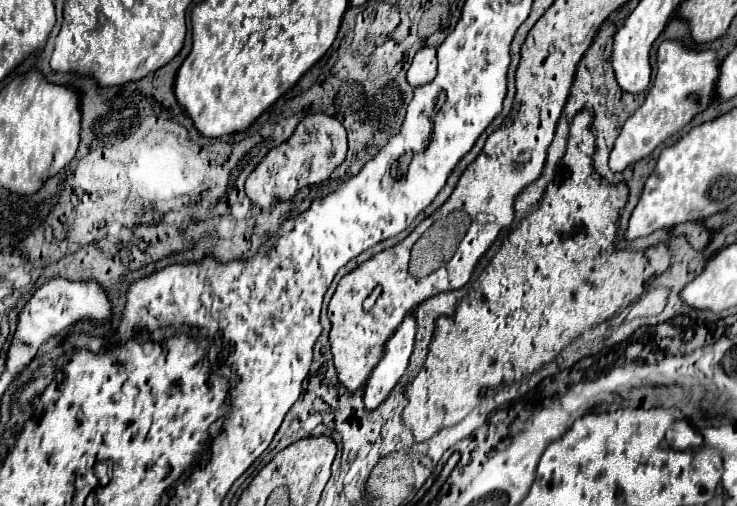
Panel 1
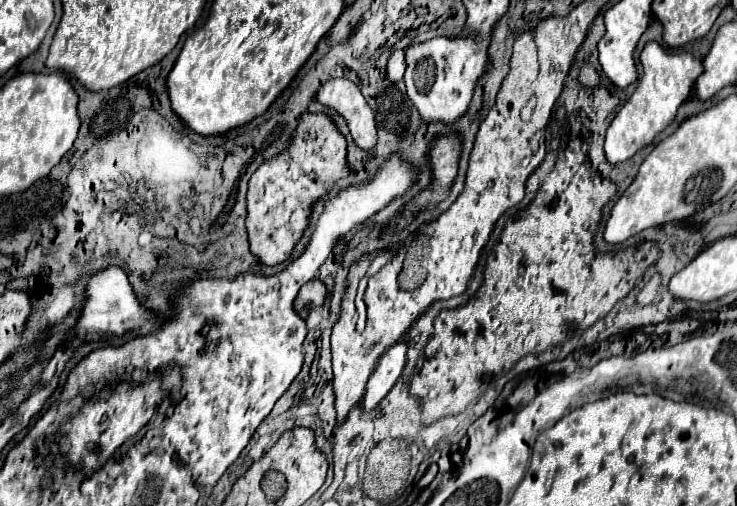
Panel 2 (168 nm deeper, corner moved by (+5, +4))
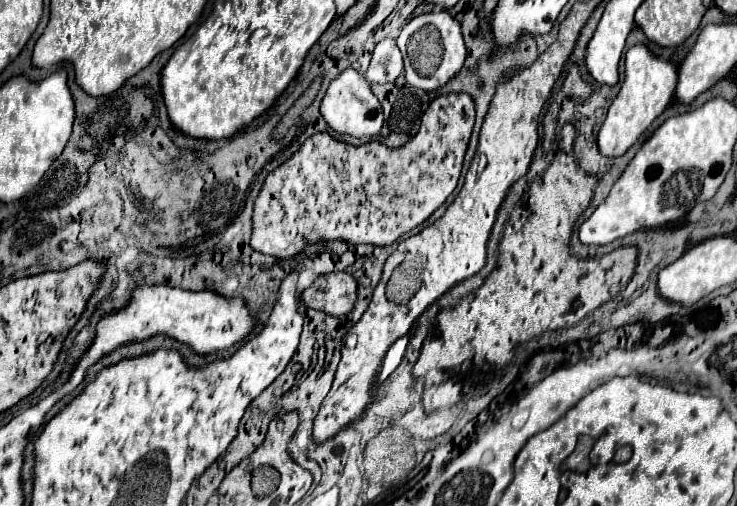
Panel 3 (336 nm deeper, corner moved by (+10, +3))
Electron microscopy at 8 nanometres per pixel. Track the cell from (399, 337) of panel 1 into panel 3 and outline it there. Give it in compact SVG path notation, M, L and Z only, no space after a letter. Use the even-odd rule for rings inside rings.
M404 336L404 338L396 340L396 342L390 346L390 350L388 350L386 358L384 358L384 364L382 364L382 368L380 368L380 374L378 374L378 384L382 384L382 380L388 378L388 376L396 370L396 366L402 362L406 344L408 344L408 338Z

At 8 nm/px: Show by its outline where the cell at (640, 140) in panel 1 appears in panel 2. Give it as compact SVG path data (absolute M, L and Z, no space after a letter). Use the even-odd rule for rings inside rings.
M651 41L641 51L643 75L637 83L631 99L617 111L611 121L605 137L605 155L609 163L623 163L631 159L639 149L649 145L661 131L665 131L673 119L677 109L693 95L695 81L703 71L703 63L699 57L691 53L669 53L659 43Z

